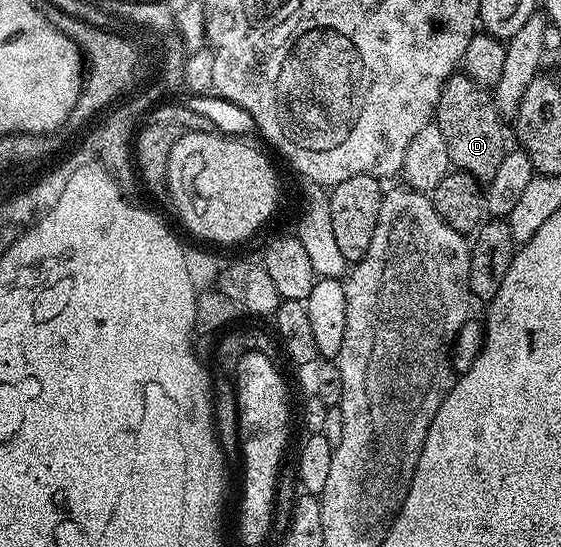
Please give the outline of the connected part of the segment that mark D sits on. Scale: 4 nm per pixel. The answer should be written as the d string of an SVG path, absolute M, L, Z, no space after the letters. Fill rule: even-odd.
M466 74L449 77L435 107L433 123L438 126L445 138L452 169L468 172L480 182L489 181L493 174L497 174L497 166L501 166L501 158L505 151L504 121L497 113L493 95L488 89L473 82L473 78Z

